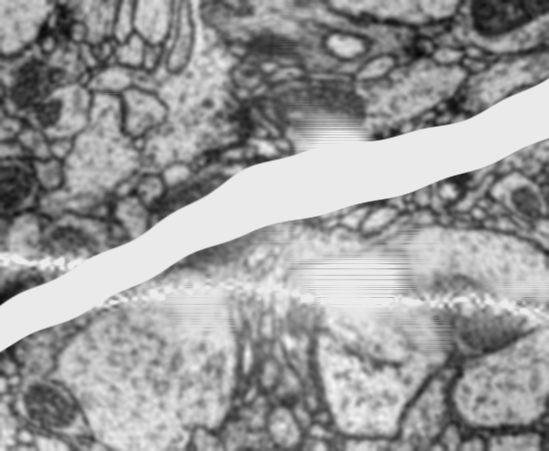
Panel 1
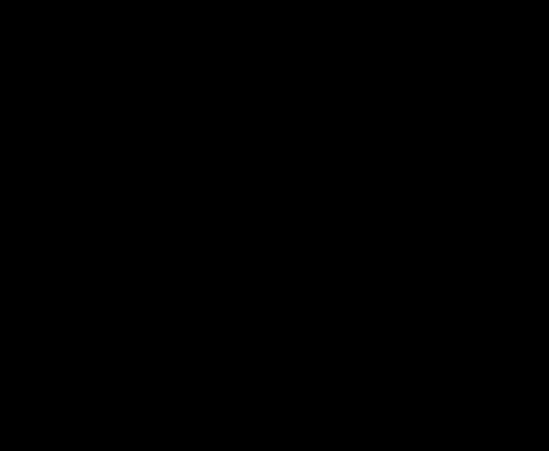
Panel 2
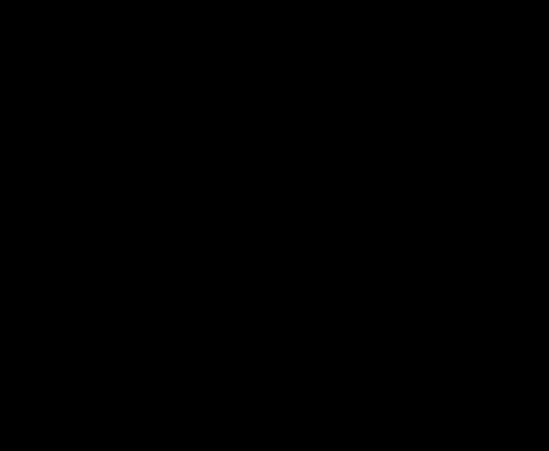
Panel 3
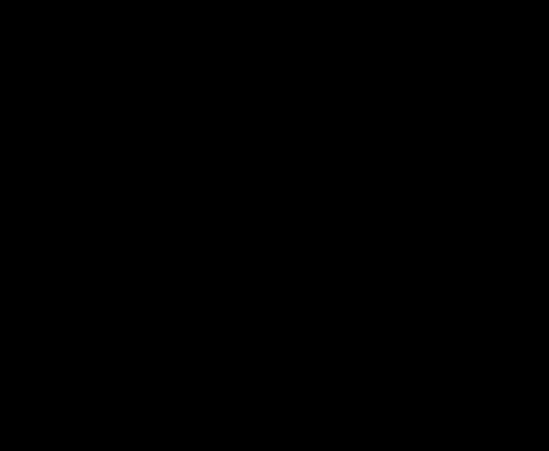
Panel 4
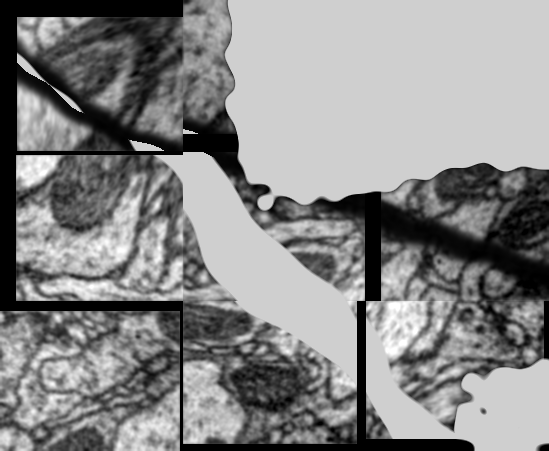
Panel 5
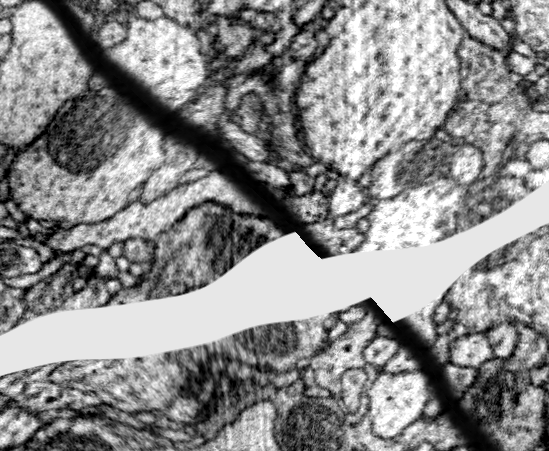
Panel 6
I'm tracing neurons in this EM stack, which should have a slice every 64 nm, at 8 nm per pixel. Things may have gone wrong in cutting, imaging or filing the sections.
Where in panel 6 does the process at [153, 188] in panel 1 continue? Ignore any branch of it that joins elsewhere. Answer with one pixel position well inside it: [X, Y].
[310, 209]

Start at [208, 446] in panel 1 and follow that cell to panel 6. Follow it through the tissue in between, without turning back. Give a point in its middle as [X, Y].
[304, 45]

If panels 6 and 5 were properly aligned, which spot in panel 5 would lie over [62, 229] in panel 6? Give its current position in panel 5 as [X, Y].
[41, 274]

